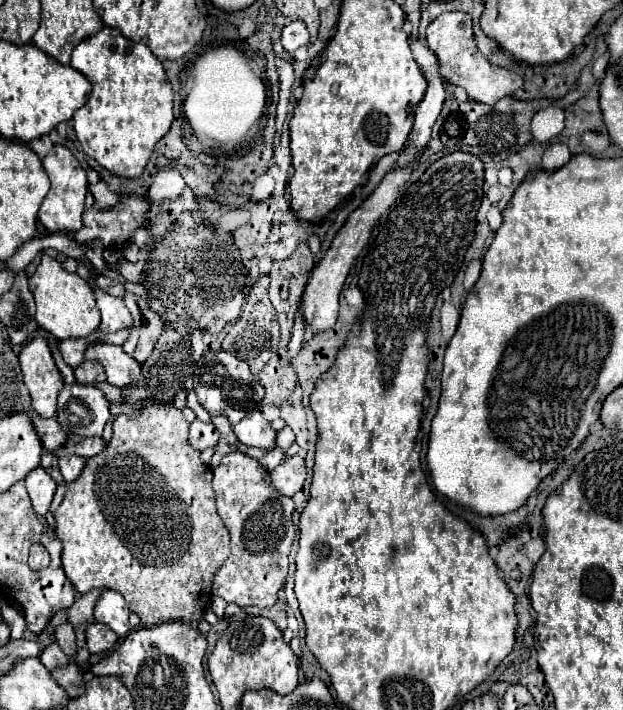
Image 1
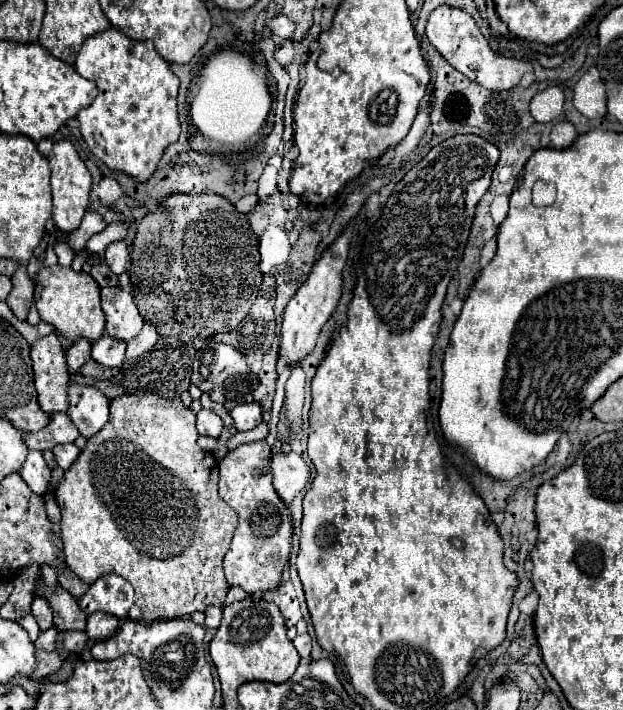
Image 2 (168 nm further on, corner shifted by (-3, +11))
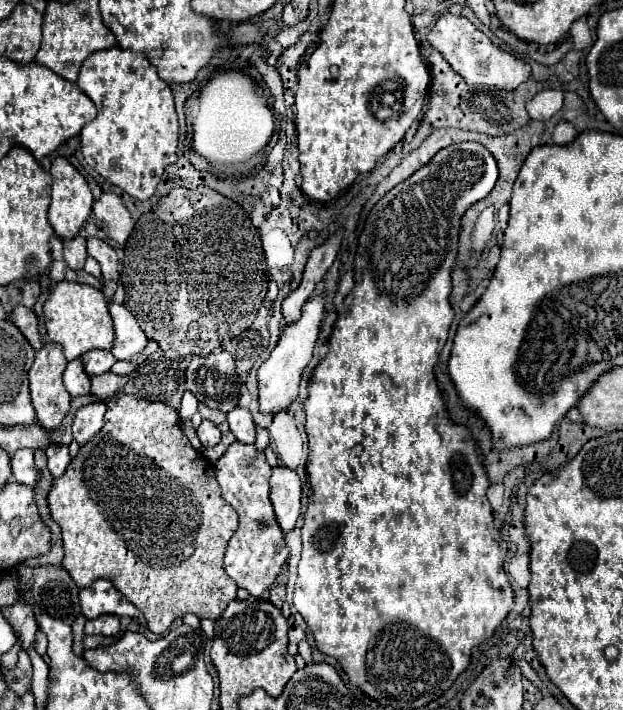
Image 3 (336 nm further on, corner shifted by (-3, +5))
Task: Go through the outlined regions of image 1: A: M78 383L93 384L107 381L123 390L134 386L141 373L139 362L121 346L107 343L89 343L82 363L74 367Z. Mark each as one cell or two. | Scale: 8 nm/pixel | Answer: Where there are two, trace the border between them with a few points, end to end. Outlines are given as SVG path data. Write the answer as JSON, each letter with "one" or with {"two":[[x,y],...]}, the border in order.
{"A":{"two":[[84,359],[96,359],[104,370],[106,380]]}}

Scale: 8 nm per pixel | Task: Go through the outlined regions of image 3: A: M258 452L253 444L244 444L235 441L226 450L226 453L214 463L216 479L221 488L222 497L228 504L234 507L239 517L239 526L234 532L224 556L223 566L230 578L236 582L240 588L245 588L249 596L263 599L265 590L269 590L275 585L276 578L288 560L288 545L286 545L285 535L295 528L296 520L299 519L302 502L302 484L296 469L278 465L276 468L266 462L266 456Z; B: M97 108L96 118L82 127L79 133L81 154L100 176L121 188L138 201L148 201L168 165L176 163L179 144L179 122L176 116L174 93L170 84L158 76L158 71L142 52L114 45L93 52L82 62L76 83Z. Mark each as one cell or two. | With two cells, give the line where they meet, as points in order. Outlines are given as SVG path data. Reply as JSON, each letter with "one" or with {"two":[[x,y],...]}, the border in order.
{"A":{"two":[[272,468],[268,479],[268,497],[279,527],[285,534]]},"B":"one"}

